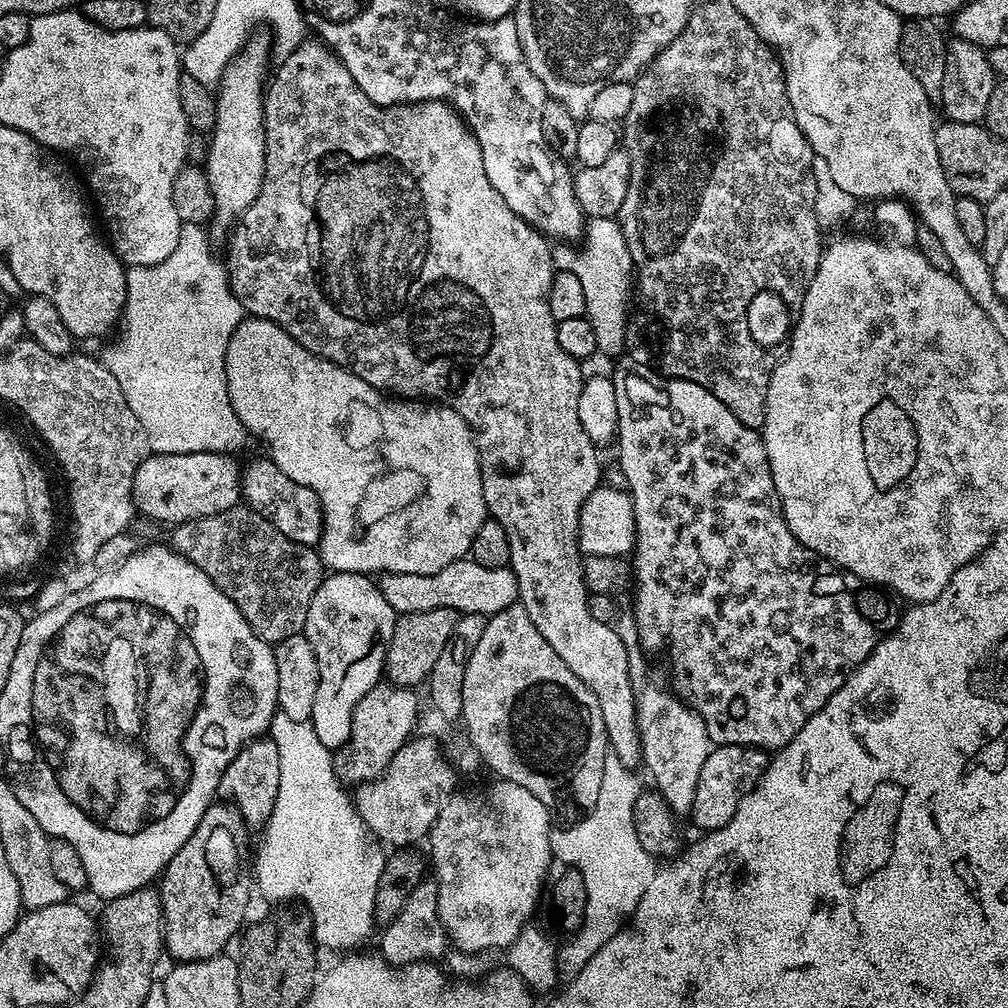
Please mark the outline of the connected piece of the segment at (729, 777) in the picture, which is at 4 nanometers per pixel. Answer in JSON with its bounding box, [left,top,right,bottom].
[690,744,769,832]

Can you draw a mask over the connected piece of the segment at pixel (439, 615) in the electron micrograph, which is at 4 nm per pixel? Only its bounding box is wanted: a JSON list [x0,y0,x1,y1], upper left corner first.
[384,608,457,689]

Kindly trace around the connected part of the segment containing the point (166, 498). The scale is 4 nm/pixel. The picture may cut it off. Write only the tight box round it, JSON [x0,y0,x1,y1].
[132,452,241,526]

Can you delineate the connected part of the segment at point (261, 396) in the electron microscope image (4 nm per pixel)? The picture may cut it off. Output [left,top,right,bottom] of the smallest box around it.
[226,316,488,574]

